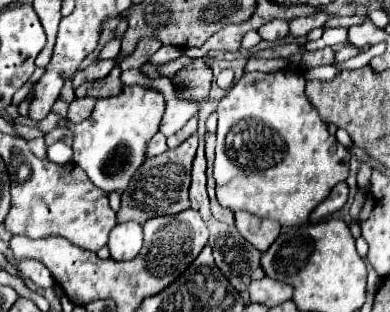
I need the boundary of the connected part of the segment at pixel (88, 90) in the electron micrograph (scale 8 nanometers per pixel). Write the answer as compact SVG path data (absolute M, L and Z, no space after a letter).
M115 69L115 71L111 71L111 73L109 73L107 77L103 77L103 79L85 81L81 87L75 89L75 95L77 95L77 97L87 97L87 95L91 95L91 97L99 99L99 97L113 97L113 95L117 95L117 93L121 93L121 91L123 91L123 83L121 83L121 79L119 79L119 69Z

